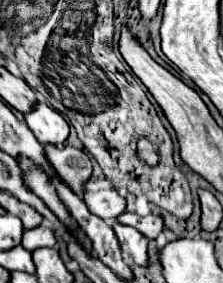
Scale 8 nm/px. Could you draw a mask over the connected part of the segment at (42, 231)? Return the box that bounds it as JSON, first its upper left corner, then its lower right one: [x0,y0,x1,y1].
[21,226,55,252]

